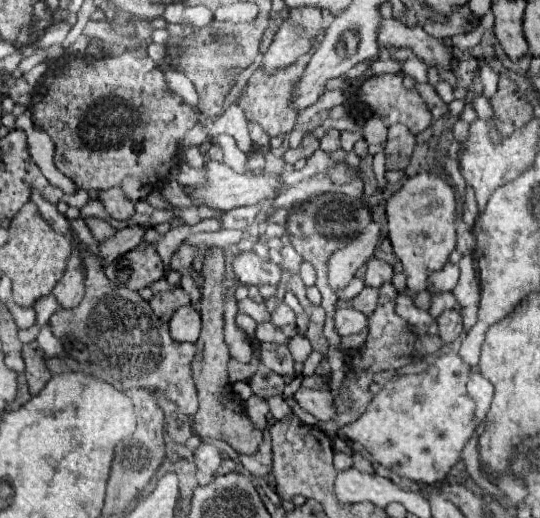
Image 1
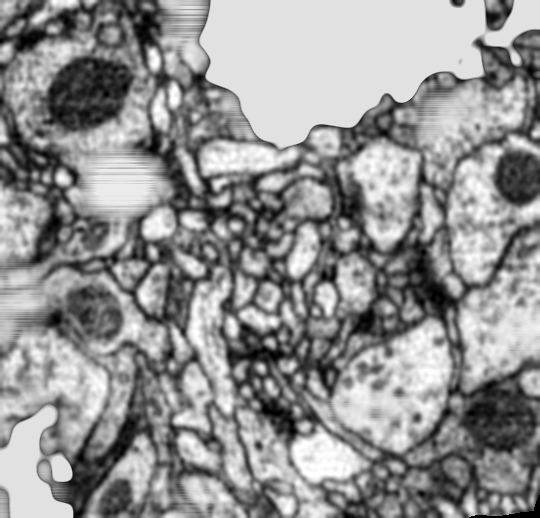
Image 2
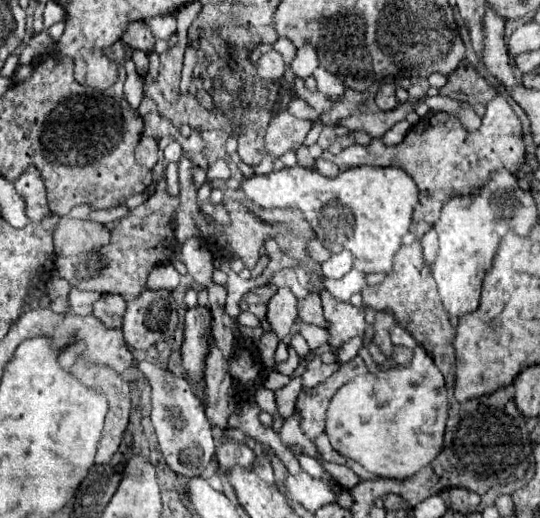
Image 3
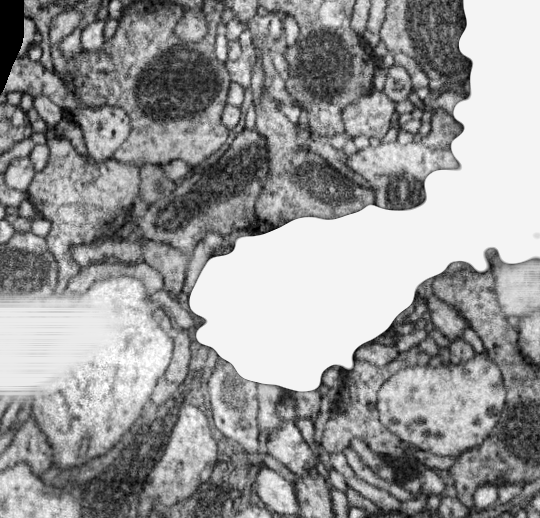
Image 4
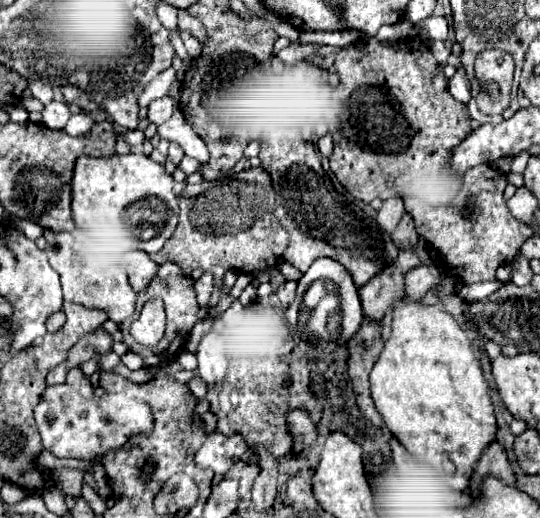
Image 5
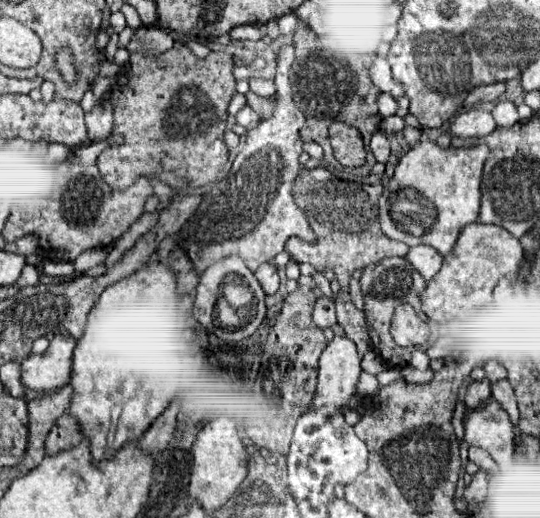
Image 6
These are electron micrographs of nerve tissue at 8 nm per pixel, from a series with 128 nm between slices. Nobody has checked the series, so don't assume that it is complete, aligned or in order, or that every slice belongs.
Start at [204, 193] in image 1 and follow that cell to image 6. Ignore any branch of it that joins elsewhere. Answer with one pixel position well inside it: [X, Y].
[435, 193]

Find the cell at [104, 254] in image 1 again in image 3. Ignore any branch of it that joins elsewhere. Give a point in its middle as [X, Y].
[72, 237]

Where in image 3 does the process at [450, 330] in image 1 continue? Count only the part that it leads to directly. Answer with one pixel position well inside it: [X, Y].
[402, 355]

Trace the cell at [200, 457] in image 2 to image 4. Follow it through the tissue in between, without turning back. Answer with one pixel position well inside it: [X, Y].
[278, 495]

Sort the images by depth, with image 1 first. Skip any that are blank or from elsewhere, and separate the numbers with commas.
1, 2, 3, 4, 5, 6

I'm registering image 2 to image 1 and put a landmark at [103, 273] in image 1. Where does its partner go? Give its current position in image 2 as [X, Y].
[70, 246]

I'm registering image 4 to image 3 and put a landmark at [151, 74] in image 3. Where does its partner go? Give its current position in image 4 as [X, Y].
[239, 38]

